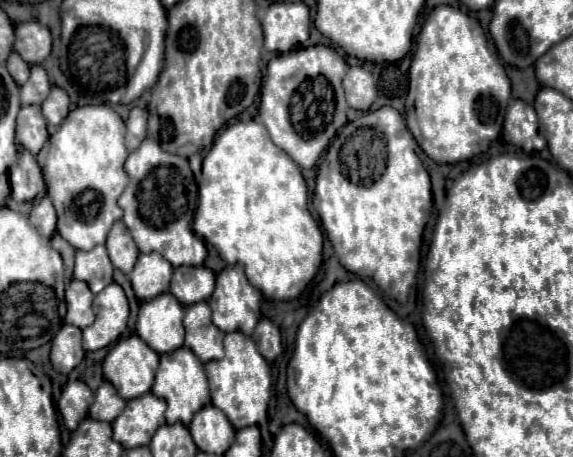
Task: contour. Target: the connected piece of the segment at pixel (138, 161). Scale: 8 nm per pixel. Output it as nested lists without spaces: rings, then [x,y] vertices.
[[[146,138],[140,148],[128,154],[124,162],[128,174],[128,186],[118,198],[118,206],[124,210],[124,224],[130,230],[140,252],[158,252],[174,268],[178,266],[202,266],[206,260],[206,244],[192,230],[192,218],[198,200],[198,186],[194,174],[184,158],[164,152],[158,142]]]

